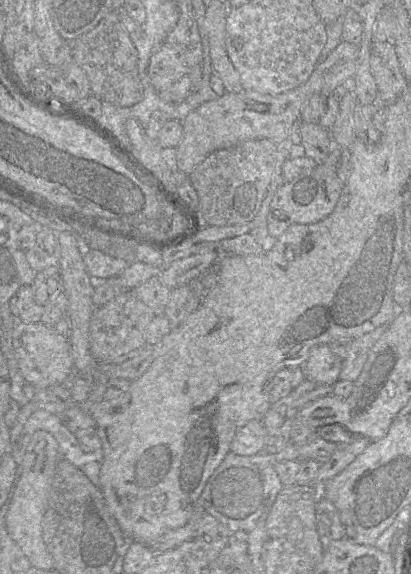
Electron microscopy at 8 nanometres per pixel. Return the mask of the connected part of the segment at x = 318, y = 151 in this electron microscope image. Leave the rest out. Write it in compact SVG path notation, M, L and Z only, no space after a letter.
M300 121L300 131L305 156L313 159L317 165L324 164L330 154L332 137L329 130L318 123Z

